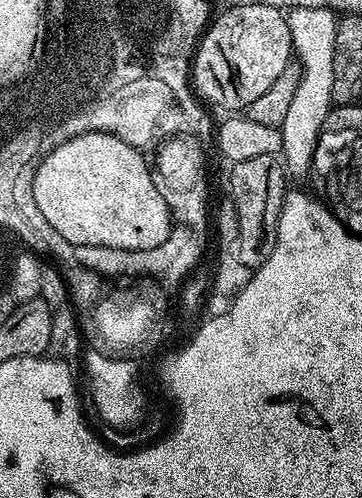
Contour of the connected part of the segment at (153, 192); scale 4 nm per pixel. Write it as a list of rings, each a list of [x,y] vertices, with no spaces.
[[[82,134],[55,147],[39,161],[33,176],[34,203],[46,221],[64,236],[72,247],[102,244],[106,248],[122,248],[143,252],[158,248],[174,229],[172,214],[154,186],[150,162],[139,149],[108,134]]]

